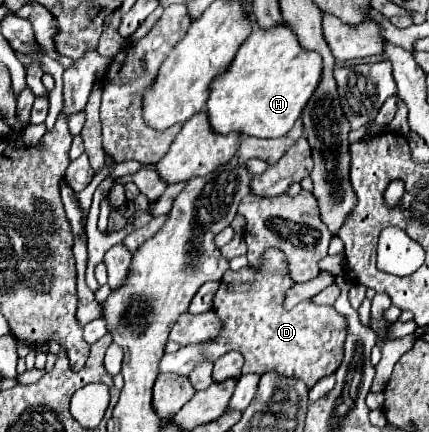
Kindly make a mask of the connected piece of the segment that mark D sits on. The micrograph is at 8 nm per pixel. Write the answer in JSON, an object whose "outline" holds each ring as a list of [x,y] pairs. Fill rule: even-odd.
{"outline":[[[266,249],[262,253],[260,265],[258,267],[244,267],[236,275],[234,279],[230,279],[232,271],[226,271],[226,275],[222,277],[220,289],[214,295],[214,311],[218,315],[218,319],[222,321],[222,329],[220,333],[206,341],[206,343],[196,343],[196,345],[186,345],[180,347],[176,353],[172,355],[164,355],[160,361],[160,371],[168,371],[168,373],[178,373],[178,375],[188,375],[196,365],[198,359],[202,359],[202,355],[206,355],[206,359],[216,361],[220,355],[224,355],[226,351],[240,351],[244,355],[244,367],[242,373],[268,373],[274,371],[282,377],[290,377],[290,379],[302,379],[306,383],[306,387],[314,387],[322,377],[328,377],[332,373],[336,373],[336,367],[342,363],[344,359],[344,341],[346,341],[346,317],[340,315],[332,305],[316,305],[312,299],[300,301],[296,307],[286,309],[284,299],[286,299],[286,291],[294,285],[294,281],[290,279],[290,275],[286,275],[286,261],[282,259],[282,251],[278,249]]]}

